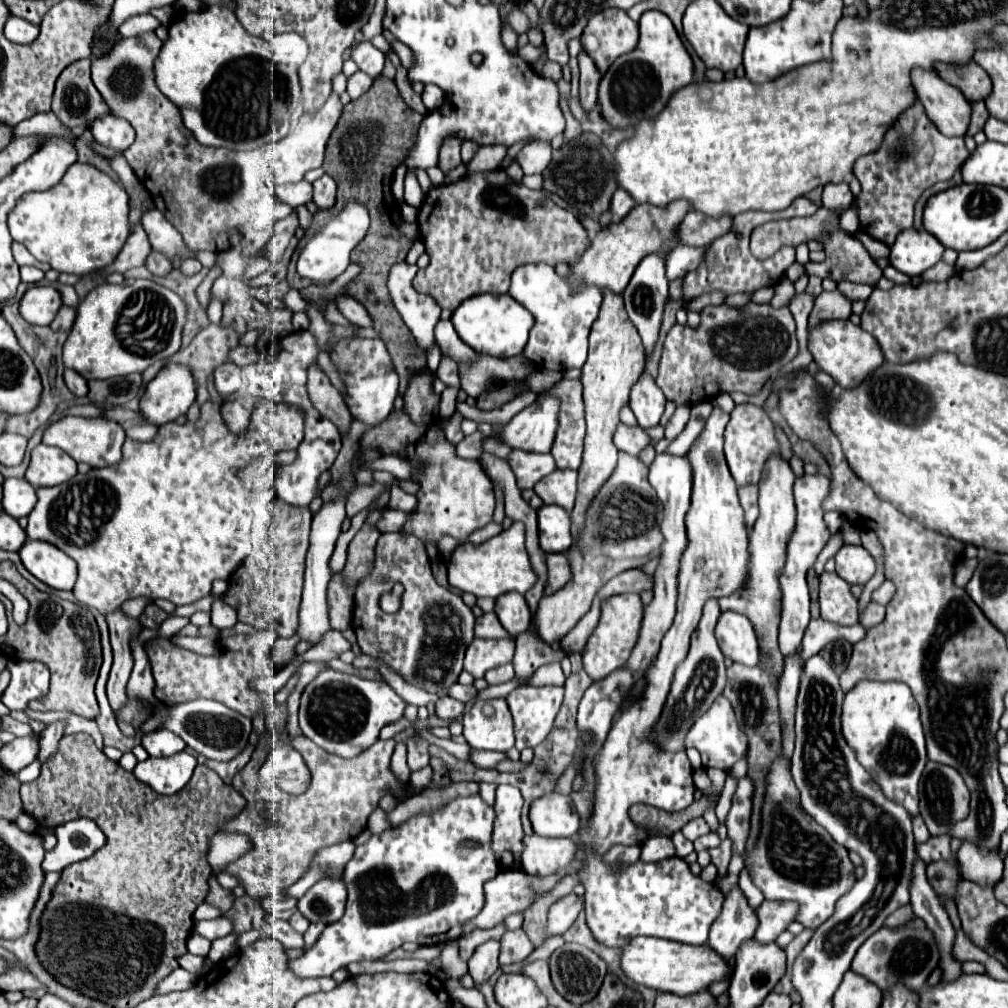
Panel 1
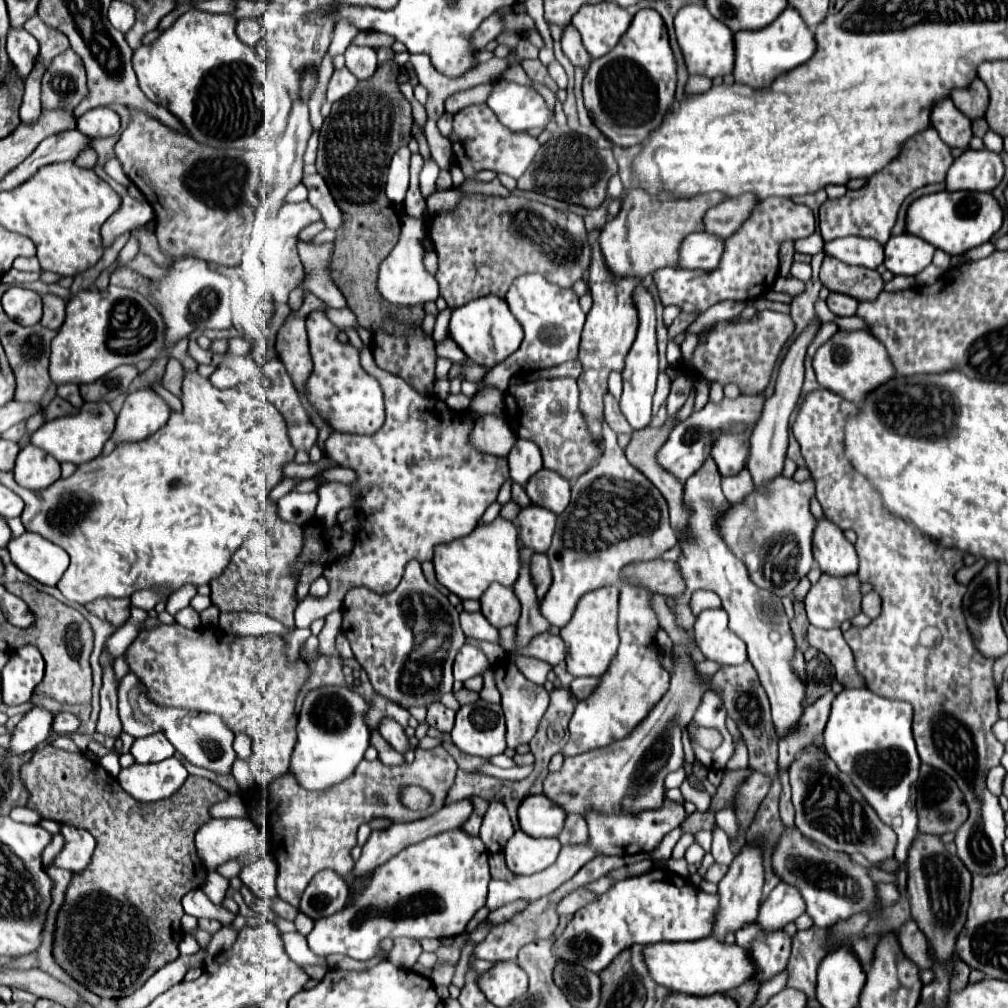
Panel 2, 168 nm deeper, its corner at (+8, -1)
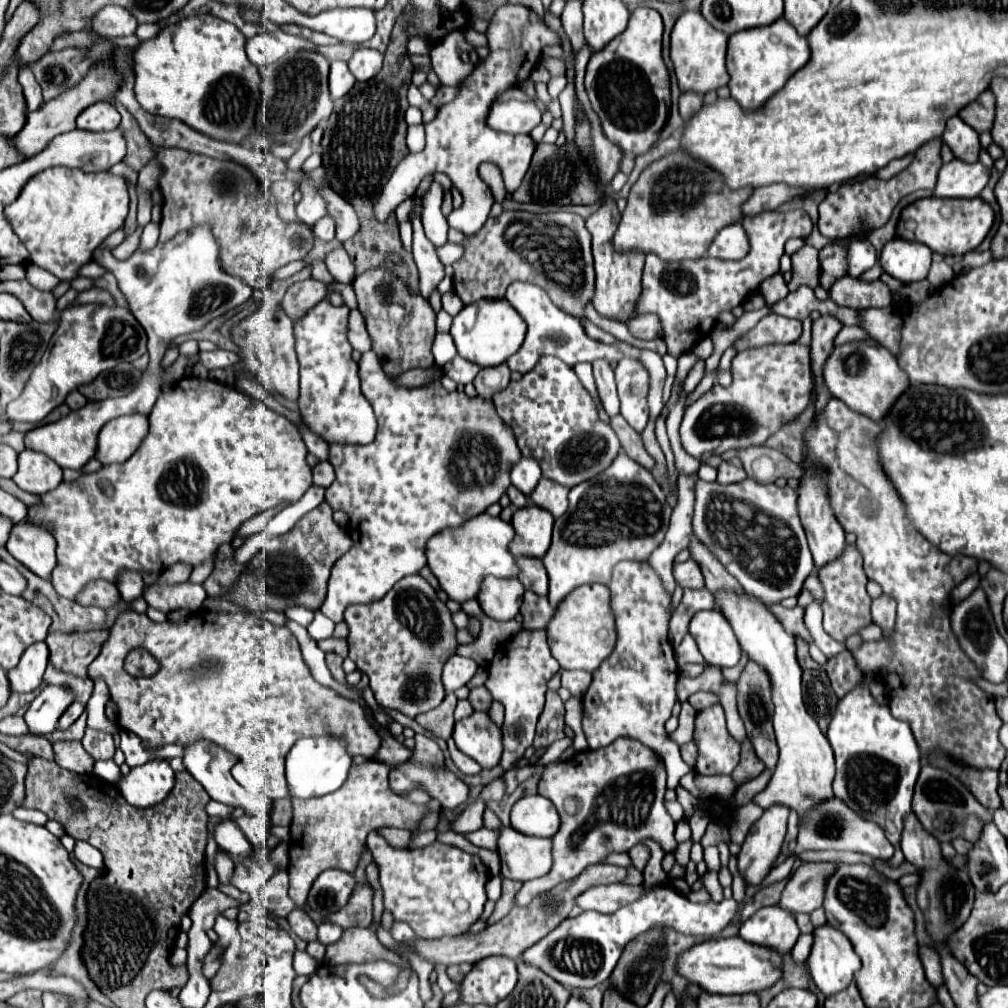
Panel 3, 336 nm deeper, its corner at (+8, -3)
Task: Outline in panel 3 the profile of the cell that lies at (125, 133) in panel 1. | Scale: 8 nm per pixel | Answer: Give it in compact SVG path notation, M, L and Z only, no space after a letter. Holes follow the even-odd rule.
M96 102L92 106L88 106L78 118L76 118L76 126L80 130L88 130L88 132L104 132L104 130L114 130L120 124L120 114L118 110L108 104L108 102Z

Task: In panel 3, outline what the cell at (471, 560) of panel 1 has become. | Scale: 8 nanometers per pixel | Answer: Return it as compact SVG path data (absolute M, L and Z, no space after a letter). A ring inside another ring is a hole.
M486 512L478 514L468 522L468 526L460 526L460 530L442 530L434 534L426 544L428 568L438 578L440 588L456 602L466 602L476 598L480 584L486 576L496 578L518 578L520 568L516 566L516 558L510 554L510 542L514 540L514 528L502 518L492 518Z

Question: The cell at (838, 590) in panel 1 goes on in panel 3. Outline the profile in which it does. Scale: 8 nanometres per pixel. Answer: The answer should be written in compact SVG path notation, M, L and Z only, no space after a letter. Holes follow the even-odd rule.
M848 546L844 554L838 558L838 562L830 562L830 566L824 566L818 570L818 580L824 588L822 598L822 612L824 612L824 630L838 642L844 642L846 636L856 634L858 628L870 624L870 602L872 598L866 592L866 574L862 568L862 558L856 546Z

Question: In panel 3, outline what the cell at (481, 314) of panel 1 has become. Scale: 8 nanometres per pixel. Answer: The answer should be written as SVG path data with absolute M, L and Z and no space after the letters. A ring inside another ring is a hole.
M480 300L474 304L468 304L460 310L458 316L454 316L450 336L454 338L454 344L458 348L458 354L464 360L470 360L482 368L486 366L498 366L504 364L524 342L524 320L508 302L502 300Z

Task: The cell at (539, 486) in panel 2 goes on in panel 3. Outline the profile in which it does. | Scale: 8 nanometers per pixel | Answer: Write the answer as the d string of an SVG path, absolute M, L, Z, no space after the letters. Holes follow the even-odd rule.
M542 478L536 486L536 490L530 494L530 500L540 508L550 510L552 516L558 518L568 508L568 488L560 486L558 482L552 482L548 478Z

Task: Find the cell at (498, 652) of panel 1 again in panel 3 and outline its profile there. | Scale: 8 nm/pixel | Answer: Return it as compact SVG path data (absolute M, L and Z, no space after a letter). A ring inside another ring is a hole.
M454 654L446 662L444 672L442 672L442 682L444 682L446 692L454 692L456 688L462 688L476 674L476 670L478 670L478 664L472 658Z

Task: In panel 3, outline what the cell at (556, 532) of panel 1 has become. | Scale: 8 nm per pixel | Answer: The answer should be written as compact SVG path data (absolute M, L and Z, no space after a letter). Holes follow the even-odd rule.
M532 502L524 508L518 508L512 518L512 526L516 530L516 538L510 546L512 554L542 558L550 546L552 524L554 516Z

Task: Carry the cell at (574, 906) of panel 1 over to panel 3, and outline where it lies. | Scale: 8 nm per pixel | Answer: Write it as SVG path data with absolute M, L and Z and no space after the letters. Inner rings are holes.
M624 884L594 886L576 898L576 906L582 910L616 912L620 906L636 900L640 896L640 890L642 886L624 886Z

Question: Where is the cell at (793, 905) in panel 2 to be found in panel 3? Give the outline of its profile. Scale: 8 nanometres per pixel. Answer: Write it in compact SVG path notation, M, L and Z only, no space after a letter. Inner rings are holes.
M804 862L790 878L778 906L790 914L810 914L824 900L824 878L836 870L832 862Z

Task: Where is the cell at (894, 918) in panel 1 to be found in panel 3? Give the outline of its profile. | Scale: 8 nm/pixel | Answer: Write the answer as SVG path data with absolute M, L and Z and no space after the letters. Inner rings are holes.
M920 946L918 956L920 956L922 964L924 964L928 982L930 982L932 986L940 986L940 984L942 984L942 966L940 966L938 954L936 954L930 946Z

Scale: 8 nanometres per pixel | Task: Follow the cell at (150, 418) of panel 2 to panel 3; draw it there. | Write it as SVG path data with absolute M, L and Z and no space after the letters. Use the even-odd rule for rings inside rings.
M124 414L100 430L96 458L102 464L124 462L148 434L148 416L144 414Z

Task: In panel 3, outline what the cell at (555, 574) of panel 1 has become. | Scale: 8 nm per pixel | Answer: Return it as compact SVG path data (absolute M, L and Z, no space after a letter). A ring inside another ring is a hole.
M520 556L516 558L516 564L520 564L520 582L526 590L536 592L538 596L546 596L548 594L548 576L546 570L542 566L540 558L528 558L528 556Z

